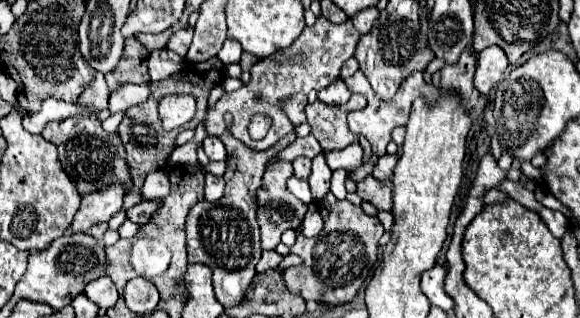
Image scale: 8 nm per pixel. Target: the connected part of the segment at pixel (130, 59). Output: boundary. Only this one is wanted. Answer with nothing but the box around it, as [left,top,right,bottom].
[107,37,149,91]

